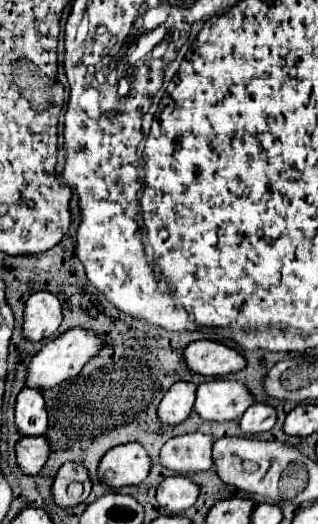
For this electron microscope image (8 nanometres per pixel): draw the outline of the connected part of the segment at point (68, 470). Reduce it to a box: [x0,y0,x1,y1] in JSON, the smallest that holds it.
[53,463,89,507]

